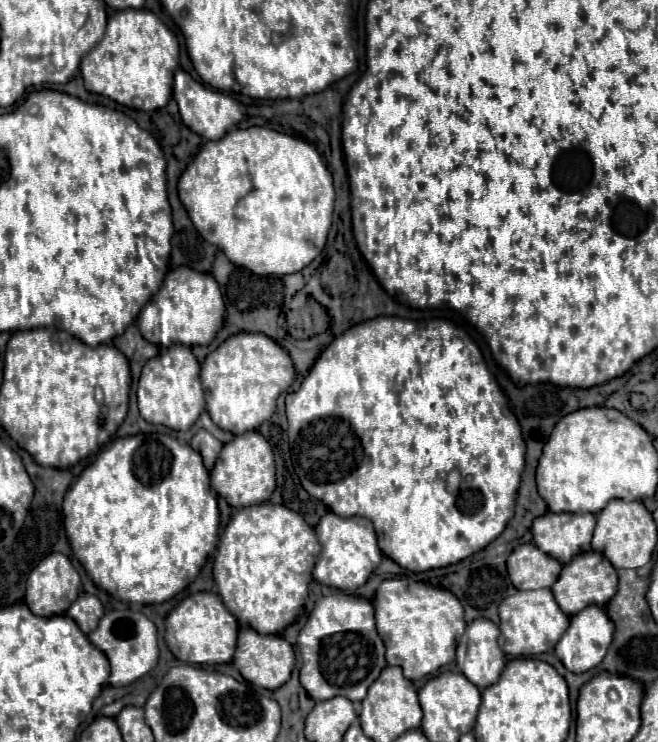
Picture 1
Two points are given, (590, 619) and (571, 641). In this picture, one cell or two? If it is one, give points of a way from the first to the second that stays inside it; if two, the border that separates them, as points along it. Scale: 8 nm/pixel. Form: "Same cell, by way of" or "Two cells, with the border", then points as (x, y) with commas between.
Same cell, by way of (573, 630)

